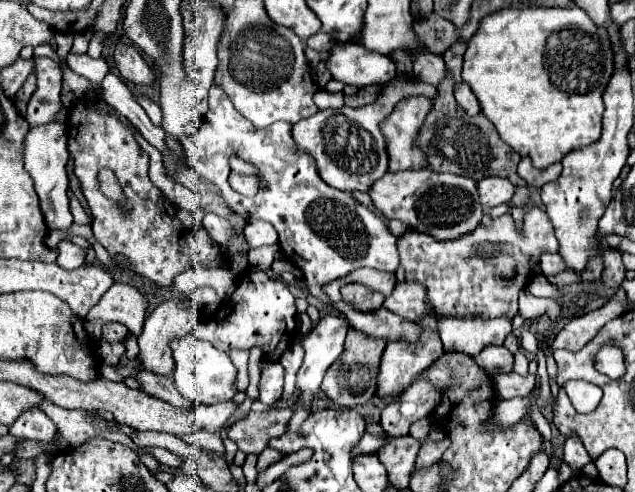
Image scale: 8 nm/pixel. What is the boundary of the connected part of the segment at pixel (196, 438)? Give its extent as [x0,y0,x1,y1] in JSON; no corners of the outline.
[181,431,225,455]

